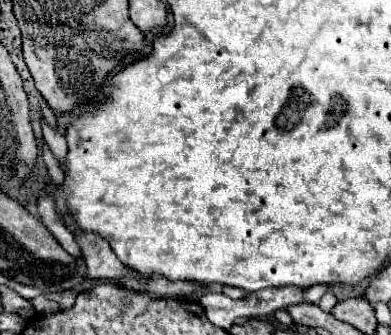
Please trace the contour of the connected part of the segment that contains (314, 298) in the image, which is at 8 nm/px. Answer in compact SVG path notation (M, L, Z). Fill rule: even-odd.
M312 286L312 288L306 288L304 290L304 300L306 302L312 302L312 304L318 304L318 300L326 294L328 286Z

